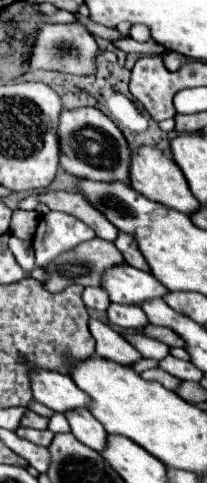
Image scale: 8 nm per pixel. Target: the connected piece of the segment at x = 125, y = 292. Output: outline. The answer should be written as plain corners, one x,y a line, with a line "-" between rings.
117,266
105,272
103,288
107,290
111,302
117,304
133,304
139,306
145,300
165,298
169,290
155,280
151,272
137,270
133,266

